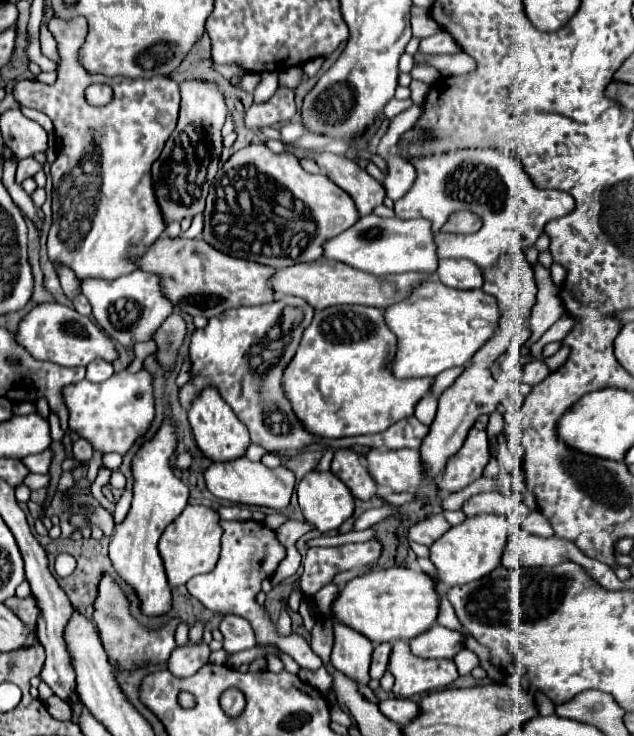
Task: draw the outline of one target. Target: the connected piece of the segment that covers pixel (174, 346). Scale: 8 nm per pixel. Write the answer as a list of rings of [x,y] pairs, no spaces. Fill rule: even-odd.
[[[170,315],[154,333],[154,341],[158,345],[158,359],[164,369],[170,369],[174,365],[184,335],[186,335],[186,323],[182,315]]]

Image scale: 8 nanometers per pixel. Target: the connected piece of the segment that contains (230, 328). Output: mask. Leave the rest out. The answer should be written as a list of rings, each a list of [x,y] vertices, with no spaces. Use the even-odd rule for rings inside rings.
[[[280,295],[272,303],[256,307],[226,309],[208,321],[204,329],[196,329],[190,339],[192,379],[180,387],[180,405],[188,411],[198,391],[214,387],[222,399],[232,407],[234,415],[248,427],[252,443],[266,451],[302,449],[304,445],[318,441],[318,437],[302,431],[298,419],[290,411],[280,391],[280,377],[286,363],[292,359],[302,331],[310,325],[314,309],[298,297]]]

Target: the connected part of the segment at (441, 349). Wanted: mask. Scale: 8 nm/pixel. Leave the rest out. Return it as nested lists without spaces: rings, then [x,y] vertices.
[[[422,281],[406,299],[384,309],[386,327],[396,335],[396,355],[390,371],[398,379],[436,377],[444,369],[462,367],[496,331],[498,305],[492,295],[480,289],[460,291],[440,281]]]

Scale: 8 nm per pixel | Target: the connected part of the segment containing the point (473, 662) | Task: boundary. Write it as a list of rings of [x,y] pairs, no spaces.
[[[462,649],[462,651],[454,657],[454,663],[456,663],[460,675],[470,675],[470,671],[480,665],[480,659],[478,659],[478,655],[472,653],[470,649]]]

